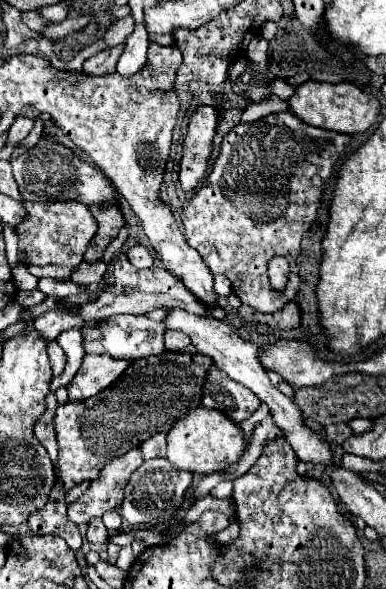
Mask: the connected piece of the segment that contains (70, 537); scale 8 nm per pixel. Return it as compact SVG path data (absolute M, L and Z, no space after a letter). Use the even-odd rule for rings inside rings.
M84 481L72 491L64 491L64 487L60 489L56 483L56 487L50 491L48 503L28 517L28 527L32 535L60 535L74 551L80 551L82 537L78 527L68 521L66 507L70 501L76 501L88 489L88 485L90 483Z

